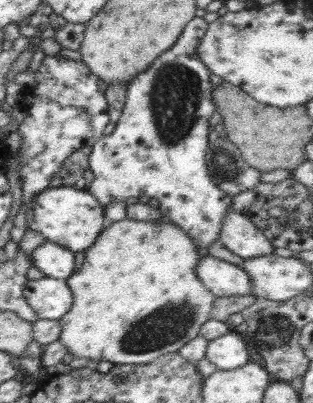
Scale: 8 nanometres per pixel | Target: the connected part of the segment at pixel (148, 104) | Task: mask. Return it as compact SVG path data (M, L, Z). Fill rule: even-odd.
M194 16L194 19L186 24L180 39L170 49L156 57L150 67L140 75L136 74L134 79L127 83L122 117L118 119L110 135L103 135L96 140L94 146L91 146L89 169L94 173L94 180L87 187L104 208L113 201L130 202L142 195L156 199L159 201L161 214L180 226L202 250L219 239L223 217L233 205L233 198L216 187L208 175L208 134L215 103L211 98L213 90L210 81L211 71L200 61L198 55L198 46L207 27L208 23L204 18Z

